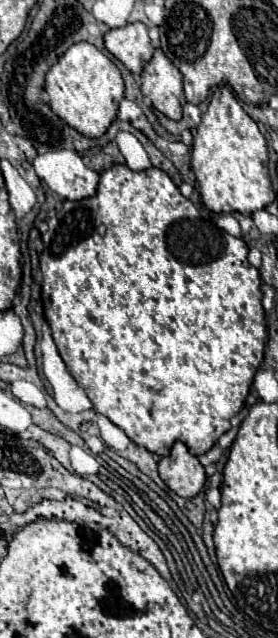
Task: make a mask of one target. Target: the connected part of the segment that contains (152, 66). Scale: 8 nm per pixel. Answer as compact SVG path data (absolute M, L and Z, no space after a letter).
M156 51L150 63L142 71L142 95L150 97L152 107L164 113L172 121L182 119L182 75L170 63L170 59Z

